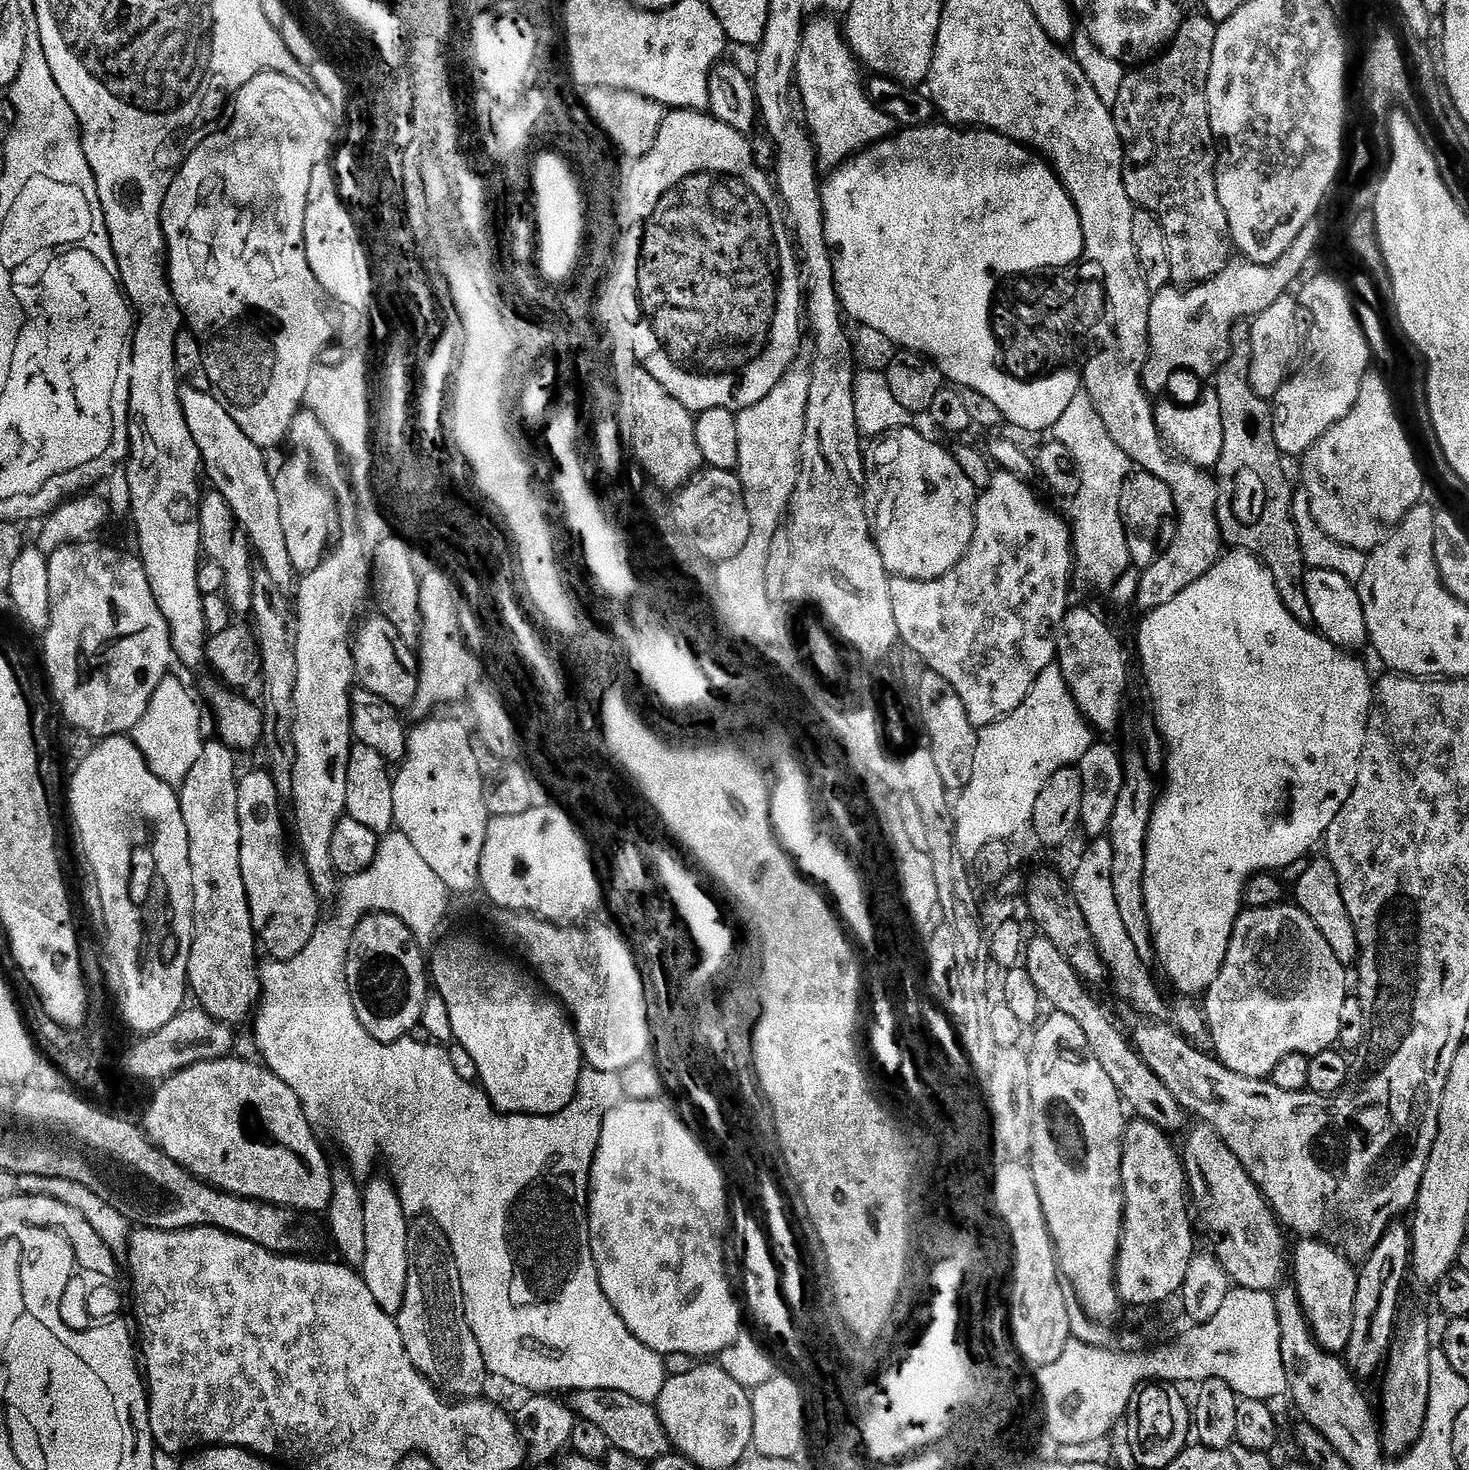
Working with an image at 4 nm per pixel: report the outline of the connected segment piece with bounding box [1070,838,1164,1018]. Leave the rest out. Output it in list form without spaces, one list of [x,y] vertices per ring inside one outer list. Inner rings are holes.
[[[1096,838],[1092,844],[1080,856],[1076,869],[1070,875],[1070,887],[1078,907],[1086,918],[1086,926],[1090,926],[1092,941],[1096,949],[1100,951],[1100,957],[1108,967],[1110,984],[1116,987],[1116,992],[1136,1012],[1144,1012],[1145,1017],[1152,1018],[1164,1008],[1164,998],[1156,989],[1152,981],[1149,965],[1138,958],[1138,949],[1134,947],[1134,941],[1130,934],[1126,934],[1126,926],[1122,923],[1122,917],[1118,910],[1118,902],[1114,898],[1114,846],[1106,838]]]

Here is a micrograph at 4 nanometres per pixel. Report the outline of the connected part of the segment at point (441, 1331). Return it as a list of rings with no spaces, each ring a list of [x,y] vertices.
[[[416,1218],[409,1223],[406,1238],[408,1269],[406,1270],[406,1294],[400,1313],[394,1317],[402,1342],[408,1351],[408,1357],[419,1372],[427,1378],[441,1393],[452,1398],[476,1398],[484,1388],[486,1369],[482,1350],[478,1350],[478,1338],[470,1330],[464,1313],[462,1282],[456,1269],[456,1259],[448,1247],[444,1231],[430,1218]]]

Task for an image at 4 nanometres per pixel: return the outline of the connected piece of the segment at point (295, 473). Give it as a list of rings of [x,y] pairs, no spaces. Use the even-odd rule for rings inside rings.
[[[303,454],[292,455],[296,456],[290,457],[280,469],[275,469],[274,479],[278,490],[278,506],[282,510],[282,531],[286,534],[286,547],[290,549],[292,571],[296,574],[303,574],[318,567],[329,551],[334,540],[334,521],[338,516],[338,505],[331,488],[316,475],[311,459]]]

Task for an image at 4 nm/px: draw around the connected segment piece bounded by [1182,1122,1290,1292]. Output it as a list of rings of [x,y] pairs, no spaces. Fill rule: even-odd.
[[[1196,1122],[1193,1125],[1193,1128],[1191,1125],[1187,1129],[1183,1137],[1185,1140],[1184,1148],[1182,1147],[1182,1163],[1184,1174],[1188,1178],[1191,1203],[1198,1213],[1199,1221],[1201,1218],[1209,1238],[1212,1239],[1211,1251],[1215,1252],[1218,1262],[1222,1262],[1229,1281],[1235,1287],[1272,1292],[1281,1287],[1283,1280],[1280,1279],[1284,1276],[1284,1267],[1287,1269],[1290,1264],[1289,1253],[1284,1253],[1285,1229],[1277,1220],[1272,1207],[1268,1205],[1268,1199],[1260,1193],[1260,1187],[1252,1181],[1242,1162],[1238,1162],[1234,1150],[1230,1150],[1230,1146],[1222,1142],[1220,1135],[1209,1124]]]

